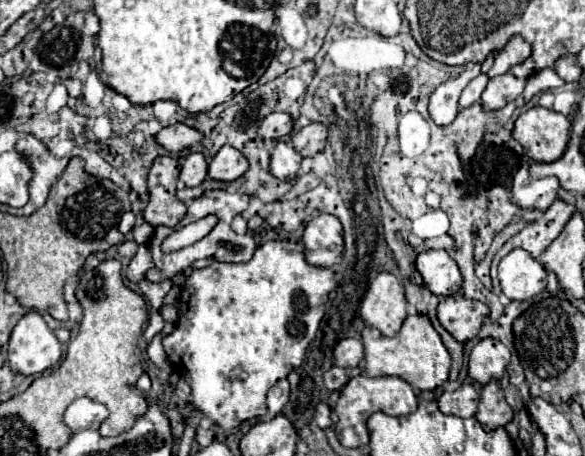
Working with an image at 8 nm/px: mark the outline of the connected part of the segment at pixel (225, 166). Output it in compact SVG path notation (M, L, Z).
M223 146L209 164L209 176L221 182L233 182L241 178L249 168L247 158L233 146Z

